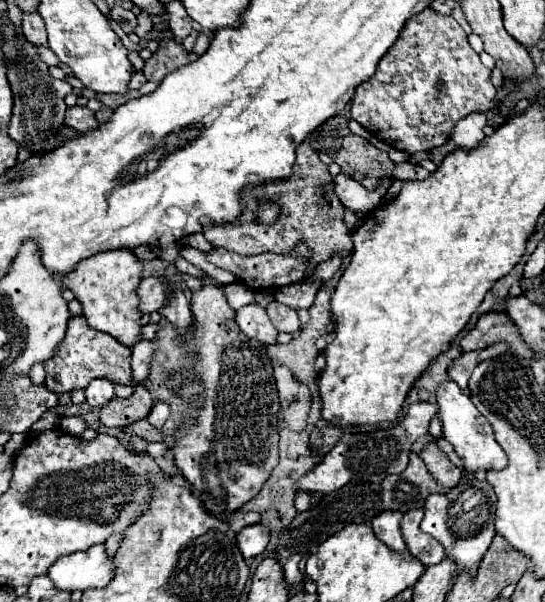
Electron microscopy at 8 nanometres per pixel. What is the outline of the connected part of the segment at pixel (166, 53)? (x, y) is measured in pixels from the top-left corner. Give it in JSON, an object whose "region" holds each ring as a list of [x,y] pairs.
{"region":[[[162,39],[158,51],[152,55],[152,59],[148,59],[144,63],[142,73],[146,75],[148,81],[160,85],[162,79],[170,73],[176,71],[178,67],[184,67],[186,63],[190,63],[190,55],[188,51],[174,39]]]}

